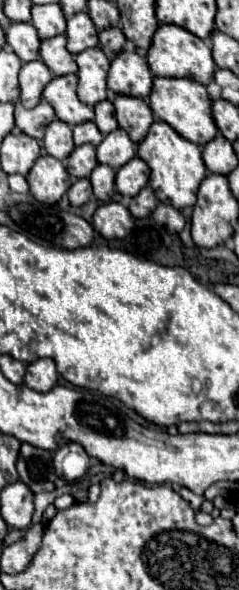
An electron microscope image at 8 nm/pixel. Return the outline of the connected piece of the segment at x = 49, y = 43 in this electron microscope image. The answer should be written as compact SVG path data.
M54 36L50 40L42 40L40 58L54 72L54 76L76 74L78 70L74 56L66 50L66 36Z

